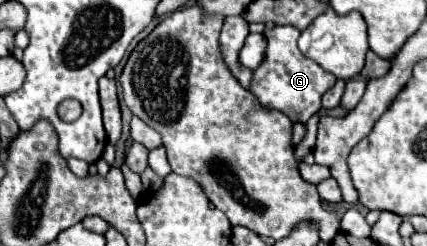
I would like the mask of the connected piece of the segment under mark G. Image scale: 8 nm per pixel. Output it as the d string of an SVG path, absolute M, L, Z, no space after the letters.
M289 25L267 29L265 31L265 37L267 37L265 59L259 65L259 69L253 71L253 81L251 81L251 93L255 93L259 103L265 107L283 111L293 123L295 121L305 123L311 115L315 115L321 109L323 93L331 89L337 81L335 75L323 71L315 61L301 55L301 51L297 49L299 35L301 31Z

